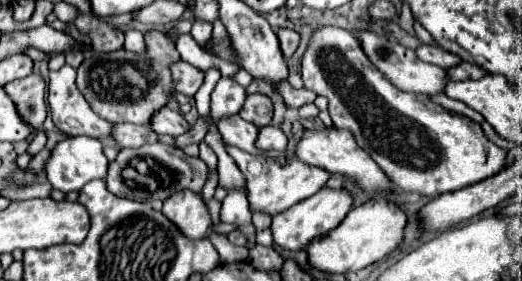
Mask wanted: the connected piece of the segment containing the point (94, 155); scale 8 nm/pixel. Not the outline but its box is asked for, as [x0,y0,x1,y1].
[44,136,108,192]

